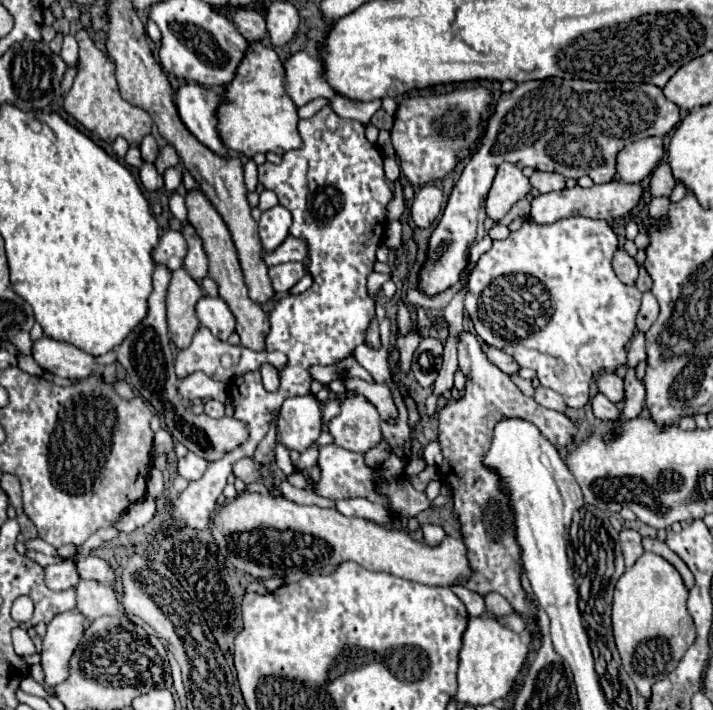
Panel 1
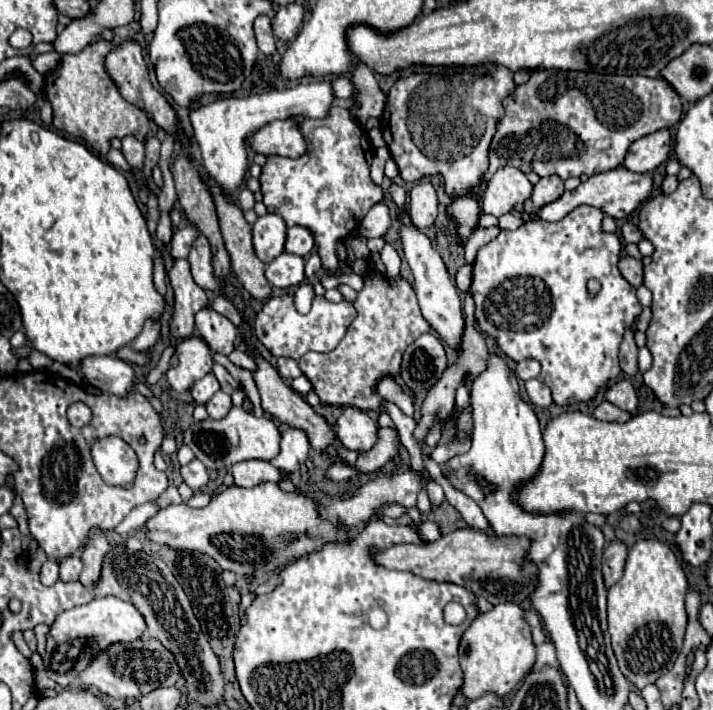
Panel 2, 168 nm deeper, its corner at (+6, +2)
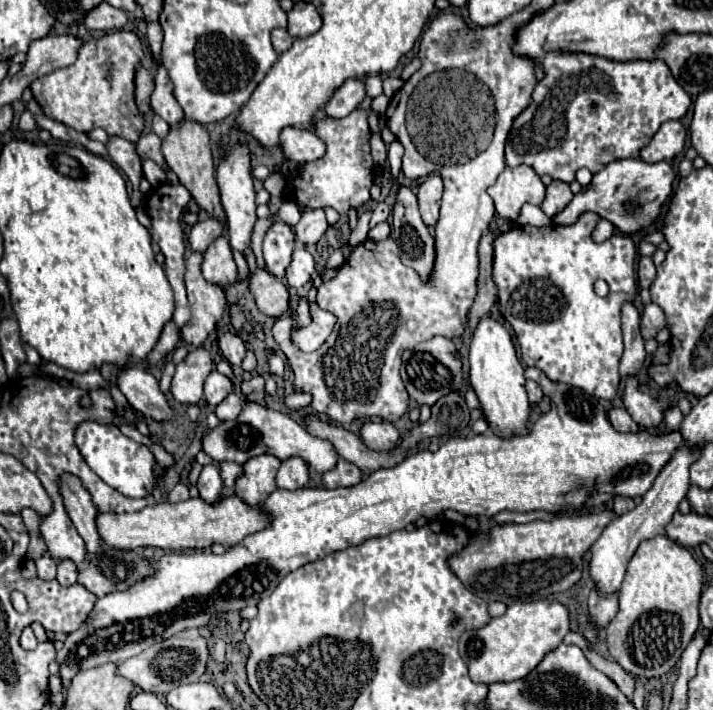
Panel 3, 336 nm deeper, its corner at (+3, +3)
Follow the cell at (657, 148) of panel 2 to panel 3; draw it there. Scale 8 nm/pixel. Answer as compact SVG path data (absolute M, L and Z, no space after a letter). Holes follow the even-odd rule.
M665 121L651 139L651 143L641 151L641 159L647 163L669 161L683 151L685 137L687 129L681 121Z

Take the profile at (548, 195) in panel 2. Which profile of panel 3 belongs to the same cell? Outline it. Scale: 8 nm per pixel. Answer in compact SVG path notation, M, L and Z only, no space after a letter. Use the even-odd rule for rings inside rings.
M553 181L549 187L547 187L547 197L545 201L541 203L541 209L545 215L549 217L555 217L561 209L565 209L565 205L573 199L573 193L569 189L567 183L563 181Z

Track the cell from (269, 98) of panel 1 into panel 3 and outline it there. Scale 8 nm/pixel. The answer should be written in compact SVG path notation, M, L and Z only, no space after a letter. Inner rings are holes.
M285 127L281 131L281 147L287 159L299 163L317 161L325 155L325 143L313 131L297 129L297 127Z

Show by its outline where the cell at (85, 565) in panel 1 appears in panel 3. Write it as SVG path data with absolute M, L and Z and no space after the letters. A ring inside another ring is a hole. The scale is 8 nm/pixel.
M61 561L57 565L57 581L61 585L73 585L77 583L77 573L79 573L79 567L73 563L73 561Z

